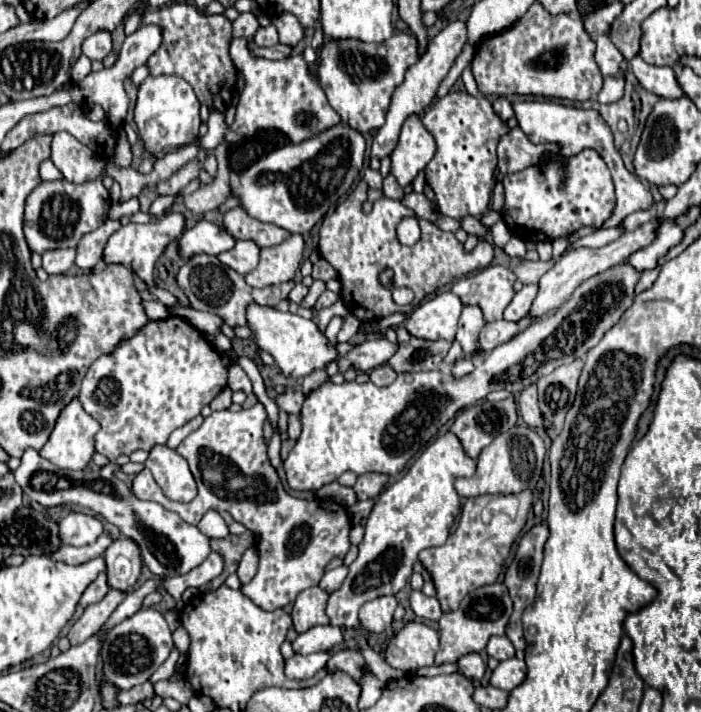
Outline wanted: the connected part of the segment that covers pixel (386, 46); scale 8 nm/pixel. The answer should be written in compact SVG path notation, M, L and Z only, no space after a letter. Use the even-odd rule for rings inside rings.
M394 34L380 44L368 44L352 38L324 38L324 44L318 48L318 82L330 106L342 116L342 120L366 134L384 124L390 96L394 88L404 82L406 70L416 64L416 60L418 50L412 34Z

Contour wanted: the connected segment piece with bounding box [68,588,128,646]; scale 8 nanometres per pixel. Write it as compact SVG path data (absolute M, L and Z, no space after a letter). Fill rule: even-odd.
M110 590L104 600L90 604L84 614L80 616L80 620L70 628L68 632L68 640L72 646L82 644L84 640L88 640L92 634L96 634L112 616L112 612L118 608L118 604L124 600L124 596L128 596L128 592L124 590Z

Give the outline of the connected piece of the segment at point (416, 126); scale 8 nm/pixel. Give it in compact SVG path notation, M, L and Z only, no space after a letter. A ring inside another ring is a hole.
M410 116L398 140L398 146L392 152L392 176L400 186L414 182L418 172L422 172L432 156L436 154L436 142L432 134L422 126L418 116Z

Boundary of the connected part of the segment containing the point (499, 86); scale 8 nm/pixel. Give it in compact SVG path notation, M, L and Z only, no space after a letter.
M534 2L510 30L488 36L482 40L482 46L476 46L472 74L484 96L532 94L582 102L602 88L602 76L594 60L594 52L596 42L586 32L580 16L552 16Z

